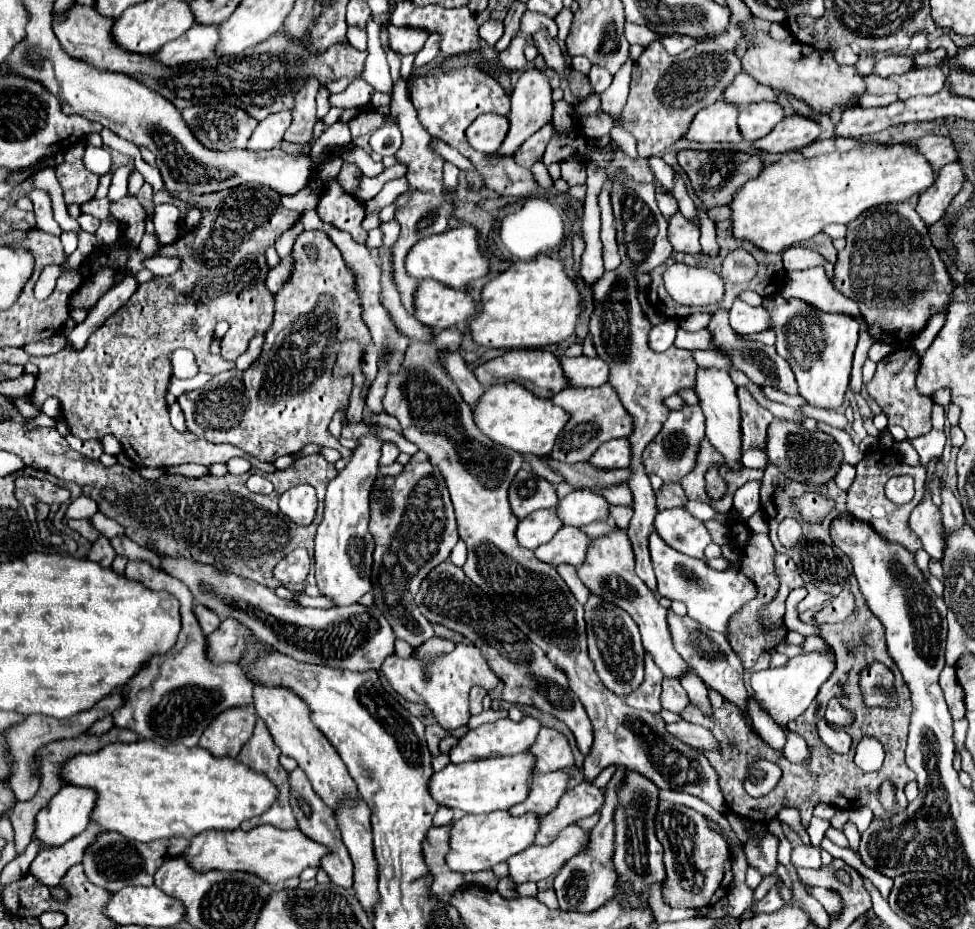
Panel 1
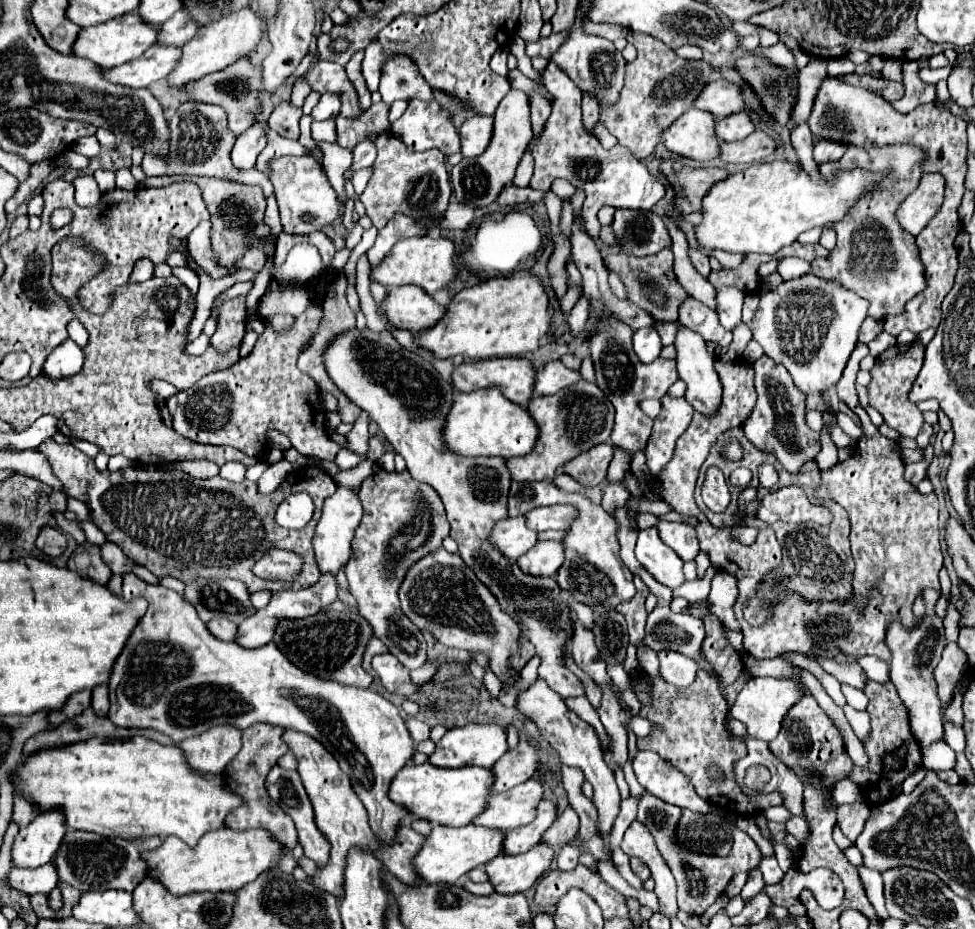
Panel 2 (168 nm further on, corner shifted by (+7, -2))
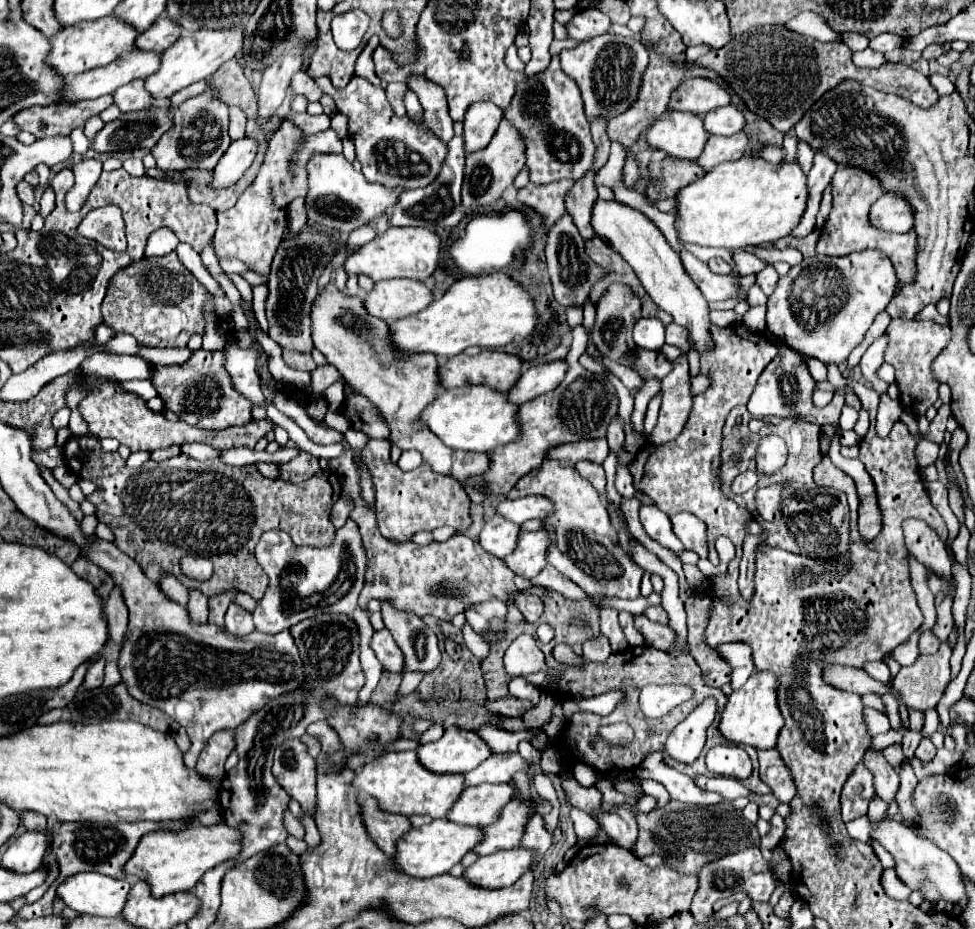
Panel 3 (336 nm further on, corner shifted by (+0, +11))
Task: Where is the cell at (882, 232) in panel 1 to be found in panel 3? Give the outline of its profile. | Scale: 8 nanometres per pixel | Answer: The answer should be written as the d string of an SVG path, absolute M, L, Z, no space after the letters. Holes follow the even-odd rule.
M849 165L839 167L837 173L833 175L833 211L831 211L831 215L823 227L823 233L819 237L817 253L829 255L829 257L841 257L841 255L849 255L853 251L877 249L891 259L897 279L899 279L899 287L903 287L903 285L909 285L915 281L917 233L915 231L909 231L903 235L889 233L889 231L883 231L883 229L877 229L871 225L869 209L883 193L885 193L885 189L881 187L881 183L877 183L873 173L859 169L859 167L849 167Z

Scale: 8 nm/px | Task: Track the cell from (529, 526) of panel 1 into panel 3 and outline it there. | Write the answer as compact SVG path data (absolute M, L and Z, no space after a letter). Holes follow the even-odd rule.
M495 513L491 519L487 519L479 535L479 543L487 553L493 553L499 559L503 559L509 553L513 553L513 549L517 547L519 535L521 535L521 525L505 517L499 517L499 513Z

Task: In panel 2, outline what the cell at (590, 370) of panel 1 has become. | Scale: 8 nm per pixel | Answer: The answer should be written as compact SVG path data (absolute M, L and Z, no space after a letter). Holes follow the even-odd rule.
M548 362L544 368L536 372L534 382L534 396L550 396L556 394L574 382L578 382L582 376L570 368L566 368L562 362Z

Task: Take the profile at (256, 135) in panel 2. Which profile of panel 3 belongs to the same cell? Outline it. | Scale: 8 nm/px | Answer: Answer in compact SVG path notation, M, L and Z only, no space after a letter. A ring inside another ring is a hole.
M241 137L237 141L231 141L229 149L221 157L221 161L215 167L215 183L213 187L229 187L233 185L253 163L257 155L257 139L253 137Z

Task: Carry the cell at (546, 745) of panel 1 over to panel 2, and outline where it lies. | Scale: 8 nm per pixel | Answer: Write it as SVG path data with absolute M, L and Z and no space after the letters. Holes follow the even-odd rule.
M522 740L512 752L506 752L490 770L494 774L492 792L506 792L522 782L526 782L538 768L538 750Z

